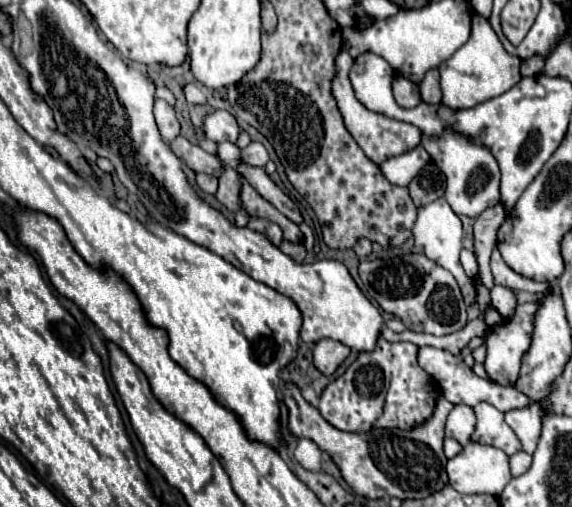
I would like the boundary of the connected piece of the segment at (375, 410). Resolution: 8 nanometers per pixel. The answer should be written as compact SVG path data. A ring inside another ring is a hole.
M379 338L375 350L361 352L343 376L333 380L321 394L319 412L343 432L371 432L377 428L411 430L423 424L437 404L433 378L417 364L417 346L411 342L387 342Z

